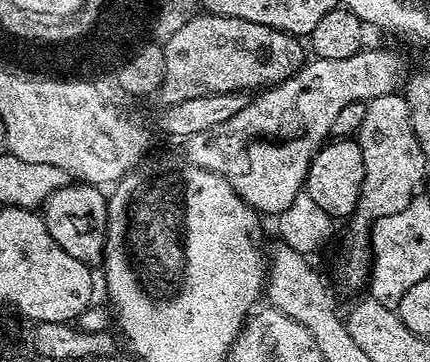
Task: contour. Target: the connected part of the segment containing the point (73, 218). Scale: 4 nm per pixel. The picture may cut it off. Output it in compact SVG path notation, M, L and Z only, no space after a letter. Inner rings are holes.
M74 181L56 189L56 193L52 193L52 197L48 197L40 208L42 220L48 225L48 233L52 233L52 241L56 241L68 257L76 257L76 261L87 265L101 260L104 246L107 196L98 195L98 191L97 186Z

